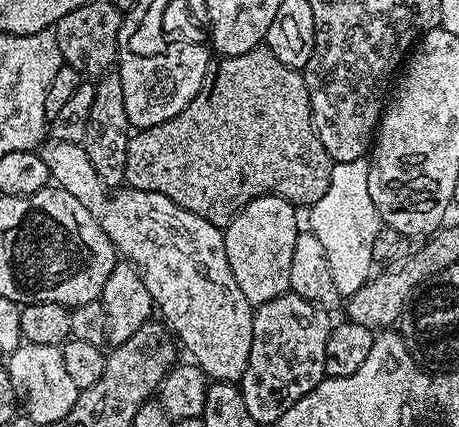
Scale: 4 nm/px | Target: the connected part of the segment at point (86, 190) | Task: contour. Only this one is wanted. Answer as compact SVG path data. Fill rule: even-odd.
M50 139L41 146L40 156L57 188L68 191L68 195L73 195L75 199L80 199L80 203L88 207L96 223L100 223L108 239L114 242L115 250L121 256L123 253L126 256L123 258L140 270L142 282L148 287L157 312L162 312L161 320L168 326L171 334L176 335L181 348L185 352L187 349L194 356L191 357L193 364L199 365L206 372L207 378L214 381L241 382L248 367L248 351L252 351L255 306L244 299L244 291L240 291L240 286L232 275L232 267L228 267L223 230L208 223L208 219L200 219L200 215L192 215L192 211L184 211L184 207L172 203L172 199L159 193L129 187L108 191L107 185L100 179L100 175L96 175L88 159L85 144Z

